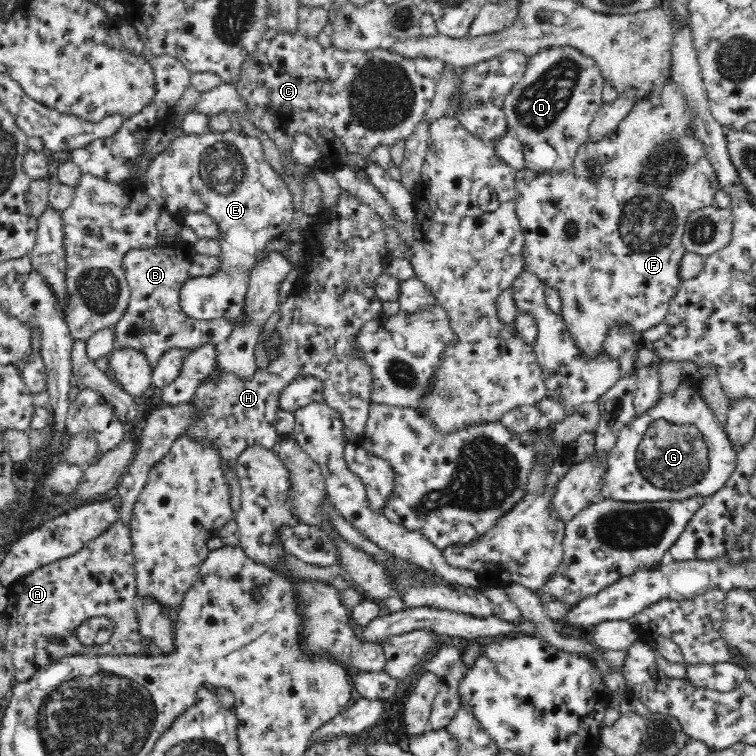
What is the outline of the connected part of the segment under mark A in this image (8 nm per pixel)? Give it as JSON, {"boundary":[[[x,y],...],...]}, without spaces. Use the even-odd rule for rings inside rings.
{"boundary":[[[118,518],[102,534],[90,539],[73,555],[61,558],[35,568],[30,574],[22,576],[11,584],[8,593],[9,625],[5,648],[10,651],[14,663],[15,680],[29,679],[38,667],[57,661],[63,656],[81,655],[138,655],[142,649],[143,636],[138,624],[138,613],[134,604],[137,600],[135,581],[135,558],[130,540],[130,529],[124,520]],[[91,616],[106,616],[114,622],[114,631],[106,644],[86,646],[75,633],[75,628]]]}

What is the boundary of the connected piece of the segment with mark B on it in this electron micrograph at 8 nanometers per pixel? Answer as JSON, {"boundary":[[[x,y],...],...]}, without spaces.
{"boundary":[[[182,240],[164,244],[164,246],[156,245],[154,248],[127,252],[123,258],[123,267],[128,285],[130,285],[130,304],[128,304],[129,308],[124,317],[114,326],[115,341],[121,349],[130,348],[142,353],[153,369],[156,368],[159,359],[172,348],[194,350],[205,345],[214,345],[221,348],[227,343],[233,330],[233,322],[225,318],[212,321],[190,319],[182,311],[179,304],[179,292],[189,280],[212,276],[212,274],[218,274],[222,270],[222,261],[219,257],[197,253],[191,243]]]}

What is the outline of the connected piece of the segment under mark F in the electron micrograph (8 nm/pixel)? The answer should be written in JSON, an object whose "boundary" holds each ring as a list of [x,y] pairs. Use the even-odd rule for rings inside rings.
{"boundary":[[[671,79],[668,80],[668,84],[664,84],[660,94],[650,94],[648,98],[644,98],[644,100],[632,106],[628,116],[620,122],[618,128],[608,138],[604,138],[600,142],[587,141],[584,143],[579,148],[572,167],[562,171],[538,173],[534,169],[526,167],[516,174],[515,207],[521,224],[522,236],[524,237],[521,248],[523,270],[536,275],[544,286],[558,290],[560,302],[562,302],[560,317],[568,327],[572,341],[576,343],[576,347],[580,349],[582,356],[586,359],[596,359],[603,352],[606,338],[614,328],[632,329],[635,334],[639,335],[648,328],[663,323],[664,316],[669,312],[670,299],[681,283],[678,271],[680,259],[686,251],[681,242],[685,222],[693,210],[714,205],[715,192],[720,190],[715,171],[708,159],[705,158],[703,148],[691,136],[691,127],[692,114],[689,114],[689,108],[685,104],[683,94]],[[566,222],[570,222],[570,228],[576,230],[576,234],[572,238],[566,239]]]}

